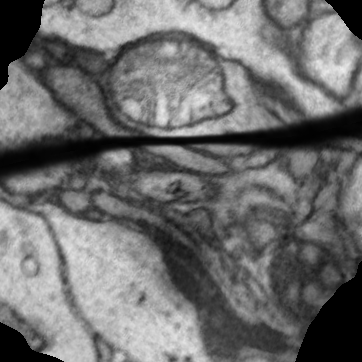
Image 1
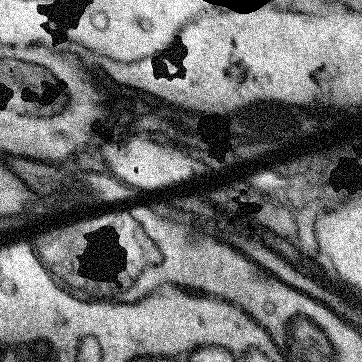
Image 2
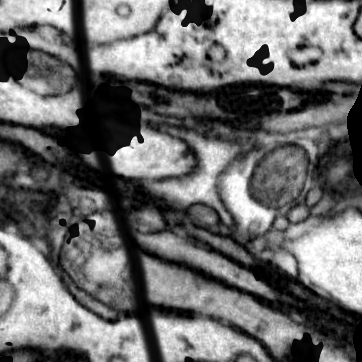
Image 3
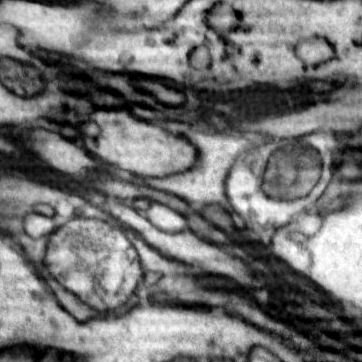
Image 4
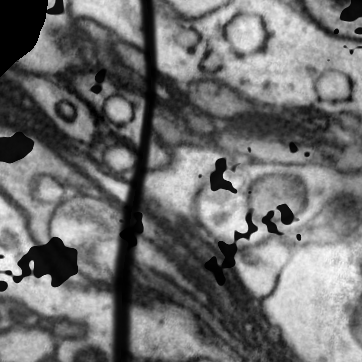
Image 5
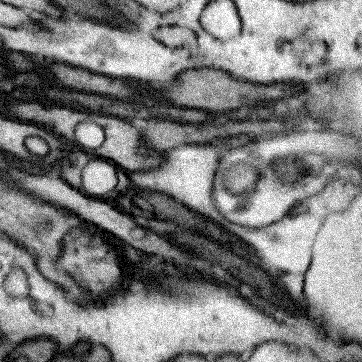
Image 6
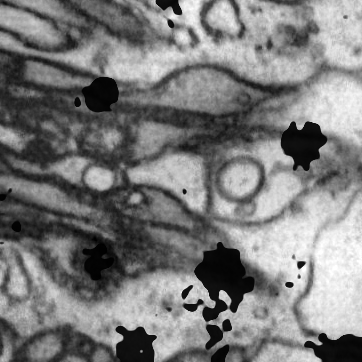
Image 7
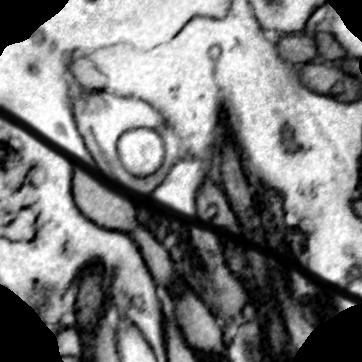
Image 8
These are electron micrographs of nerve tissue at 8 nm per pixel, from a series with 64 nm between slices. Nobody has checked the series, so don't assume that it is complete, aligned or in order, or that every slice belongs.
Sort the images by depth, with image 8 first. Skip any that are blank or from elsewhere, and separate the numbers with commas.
8, 7, 6, 5, 4, 3, 2, 1

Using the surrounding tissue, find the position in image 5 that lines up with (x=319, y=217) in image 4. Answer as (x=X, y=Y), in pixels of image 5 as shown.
(x=292, y=250)

